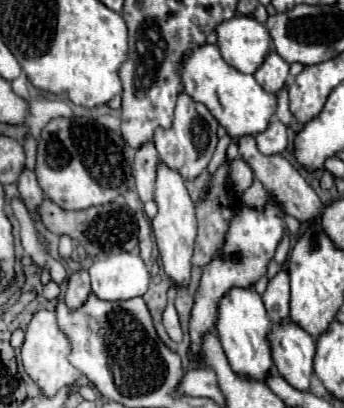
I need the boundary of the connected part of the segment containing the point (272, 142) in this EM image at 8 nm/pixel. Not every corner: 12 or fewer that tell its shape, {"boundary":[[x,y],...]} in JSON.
{"boundary":[[275,118],[255,140],[261,154],[287,148],[287,126]]}

